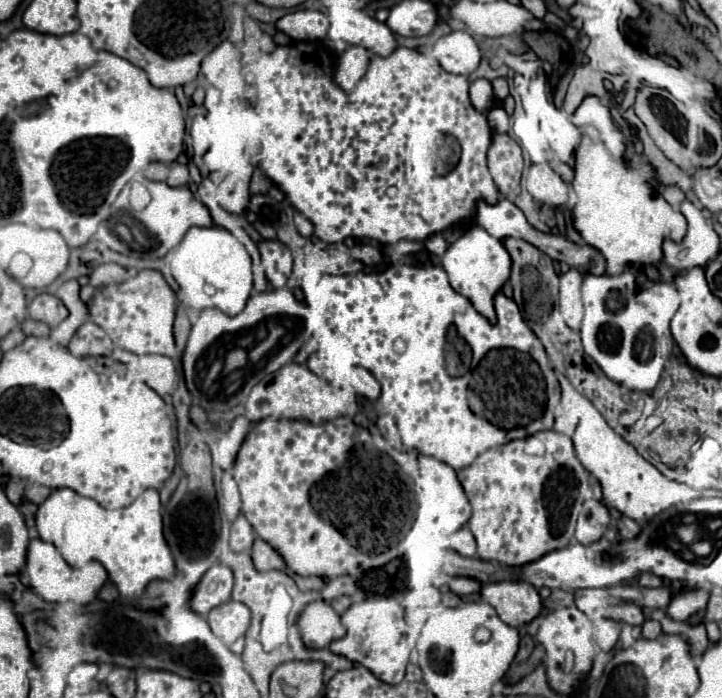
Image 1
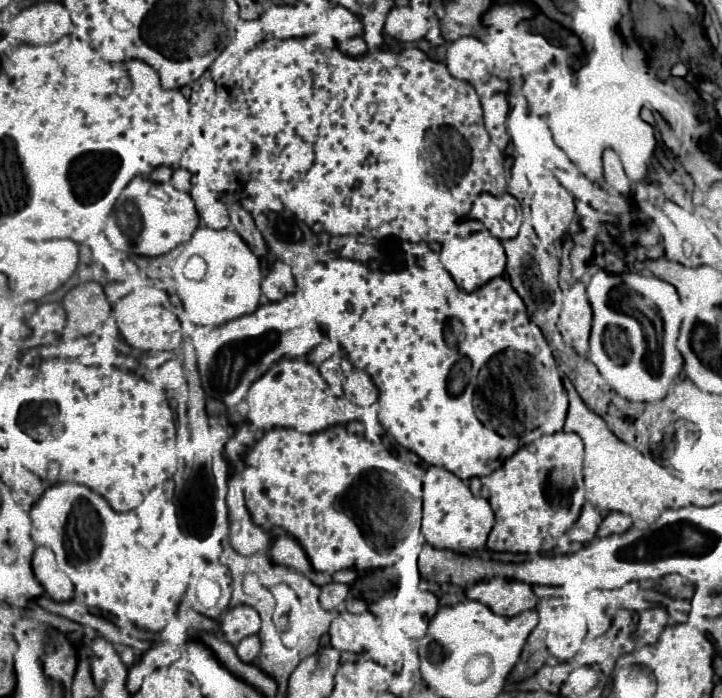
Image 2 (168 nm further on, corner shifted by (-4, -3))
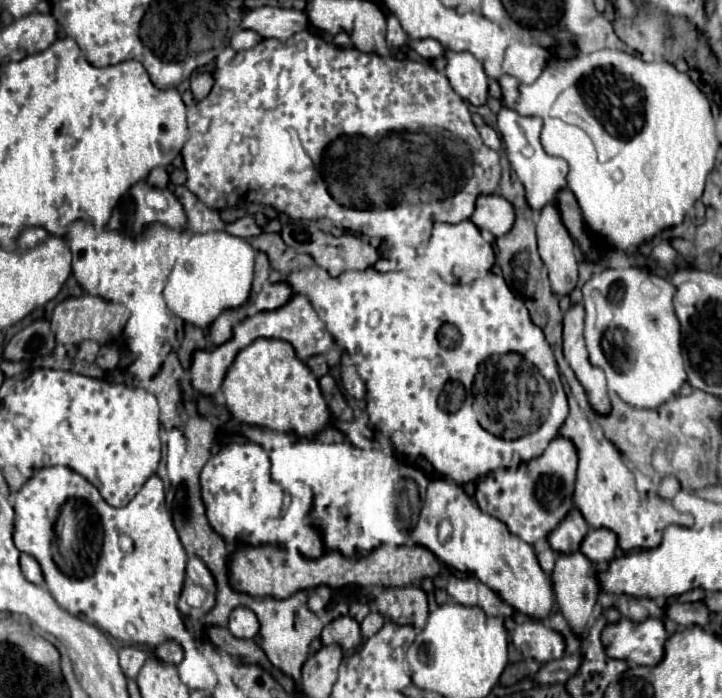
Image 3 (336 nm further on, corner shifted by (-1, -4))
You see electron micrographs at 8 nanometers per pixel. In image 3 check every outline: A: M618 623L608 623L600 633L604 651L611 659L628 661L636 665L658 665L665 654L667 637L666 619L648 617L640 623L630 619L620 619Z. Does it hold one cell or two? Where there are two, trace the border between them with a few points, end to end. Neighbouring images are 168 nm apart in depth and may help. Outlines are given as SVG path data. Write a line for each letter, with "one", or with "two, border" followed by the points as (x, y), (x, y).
A: one

